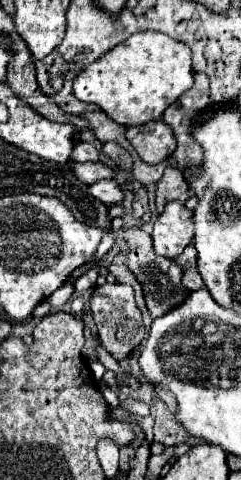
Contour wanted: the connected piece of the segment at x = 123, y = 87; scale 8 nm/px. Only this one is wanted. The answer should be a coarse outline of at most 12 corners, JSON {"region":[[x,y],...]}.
{"region":[[137,32],[73,82],[141,126],[193,86],[191,48]]}

